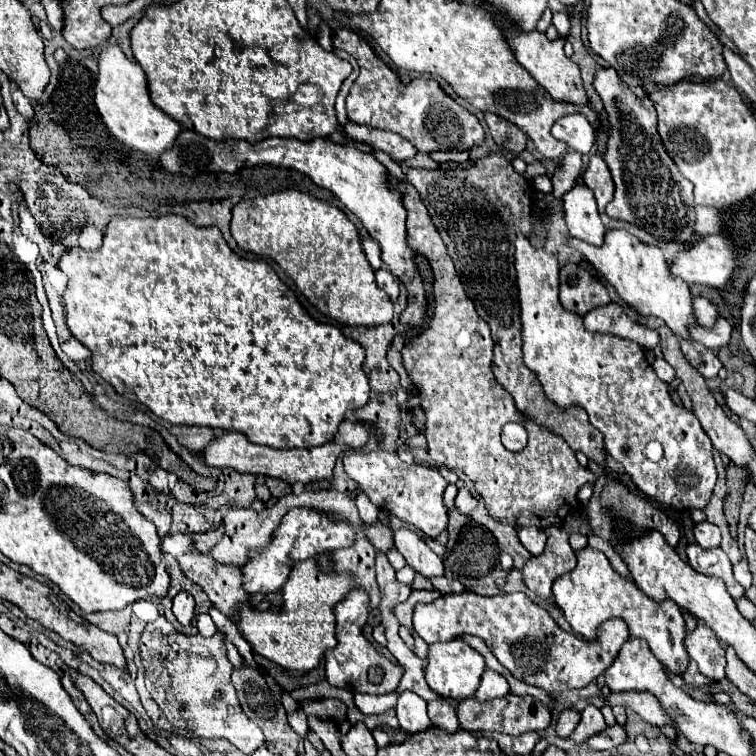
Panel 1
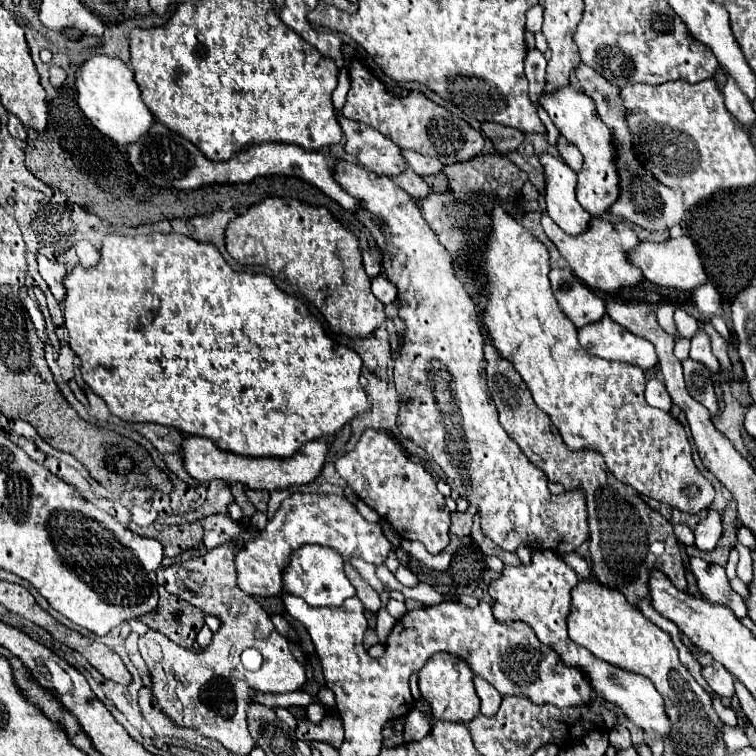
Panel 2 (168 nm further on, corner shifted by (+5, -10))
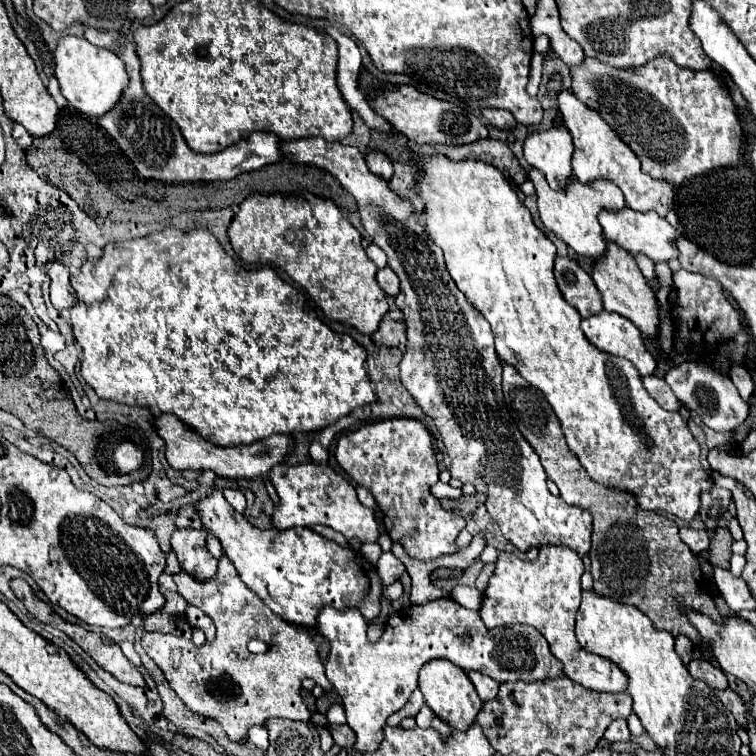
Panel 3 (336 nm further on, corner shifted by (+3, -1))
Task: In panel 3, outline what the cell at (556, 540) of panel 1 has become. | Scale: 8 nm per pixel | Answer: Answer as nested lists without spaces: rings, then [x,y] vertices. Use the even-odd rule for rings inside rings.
[[[542,546],[534,562],[524,562],[512,552],[500,552],[496,570],[482,594],[480,618],[488,628],[528,624],[534,626],[550,644],[554,658],[562,662],[562,672],[572,682],[596,692],[624,692],[626,676],[606,658],[598,658],[578,646],[574,636],[574,616],[580,608],[580,576],[584,564],[566,546]]]

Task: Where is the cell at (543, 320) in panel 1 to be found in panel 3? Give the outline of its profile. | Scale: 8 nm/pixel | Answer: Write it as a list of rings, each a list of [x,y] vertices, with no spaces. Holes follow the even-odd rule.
[[[414,154],[412,156],[412,162],[416,164],[418,168],[418,176],[416,178],[416,184],[414,184],[414,190],[418,192],[418,196],[422,198],[424,202],[424,212],[426,212],[426,224],[424,224],[424,230],[426,234],[442,248],[444,252],[444,260],[446,260],[446,268],[448,268],[448,274],[452,276],[452,280],[456,282],[458,290],[468,298],[468,302],[488,320],[488,324],[492,326],[492,332],[496,336],[496,352],[498,356],[514,366],[518,370],[518,374],[528,380],[534,388],[542,390],[546,400],[550,402],[550,406],[554,408],[556,416],[560,418],[562,422],[562,430],[566,434],[566,442],[570,446],[570,450],[578,456],[580,464],[584,466],[584,470],[588,472],[588,476],[608,488],[616,488],[616,490],[626,490],[628,494],[636,496],[636,502],[642,510],[664,510],[664,512],[670,512],[674,514],[676,518],[684,520],[684,522],[692,522],[692,518],[698,514],[700,510],[700,492],[706,490],[710,484],[712,484],[712,478],[710,474],[702,468],[702,464],[698,462],[698,456],[700,456],[700,446],[698,442],[694,440],[694,436],[690,434],[688,430],[688,424],[682,420],[682,416],[678,412],[668,412],[664,408],[658,406],[658,402],[646,392],[646,388],[642,386],[642,378],[638,378],[638,372],[634,370],[634,366],[630,362],[626,362],[624,358],[618,358],[618,356],[610,356],[606,352],[600,352],[598,348],[594,348],[586,336],[582,334],[580,330],[580,314],[578,310],[574,310],[560,294],[558,286],[556,286],[556,280],[554,280],[554,272],[552,272],[552,266],[554,266],[554,258],[556,258],[556,246],[544,236],[542,230],[536,228],[536,224],[532,222],[532,216],[530,216],[530,210],[518,200],[516,192],[512,190],[510,182],[506,180],[506,176],[494,168],[492,164],[486,164],[486,162],[480,162],[480,160],[462,160],[462,162],[452,162],[450,158],[446,158],[444,154],[432,154],[432,156],[420,156],[420,154]]]

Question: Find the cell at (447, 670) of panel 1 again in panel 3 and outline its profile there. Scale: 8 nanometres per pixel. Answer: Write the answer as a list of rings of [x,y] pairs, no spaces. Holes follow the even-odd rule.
[[[428,662],[426,666],[422,666],[420,670],[420,678],[418,678],[418,688],[424,694],[426,704],[430,706],[430,710],[444,720],[446,724],[450,724],[454,730],[466,730],[474,724],[476,714],[482,708],[482,700],[478,698],[472,682],[468,680],[464,670],[458,670],[458,666],[450,664],[450,662]]]

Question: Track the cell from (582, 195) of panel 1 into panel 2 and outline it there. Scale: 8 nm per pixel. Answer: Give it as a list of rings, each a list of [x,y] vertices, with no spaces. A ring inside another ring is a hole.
[[[540,155],[546,169],[546,203],[550,219],[568,235],[588,231],[592,215],[576,199],[576,175],[560,157]]]

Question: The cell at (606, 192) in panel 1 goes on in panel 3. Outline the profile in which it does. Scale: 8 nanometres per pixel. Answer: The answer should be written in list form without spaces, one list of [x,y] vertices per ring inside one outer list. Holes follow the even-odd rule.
[[[564,90],[558,96],[558,110],[564,116],[564,122],[574,140],[574,154],[572,154],[572,172],[580,182],[592,182],[594,178],[610,178],[616,186],[624,192],[626,206],[638,212],[658,212],[666,216],[674,206],[674,192],[666,180],[656,180],[640,170],[638,156],[626,146],[612,130],[594,114],[594,110],[586,108],[582,102],[574,98],[570,90]]]

